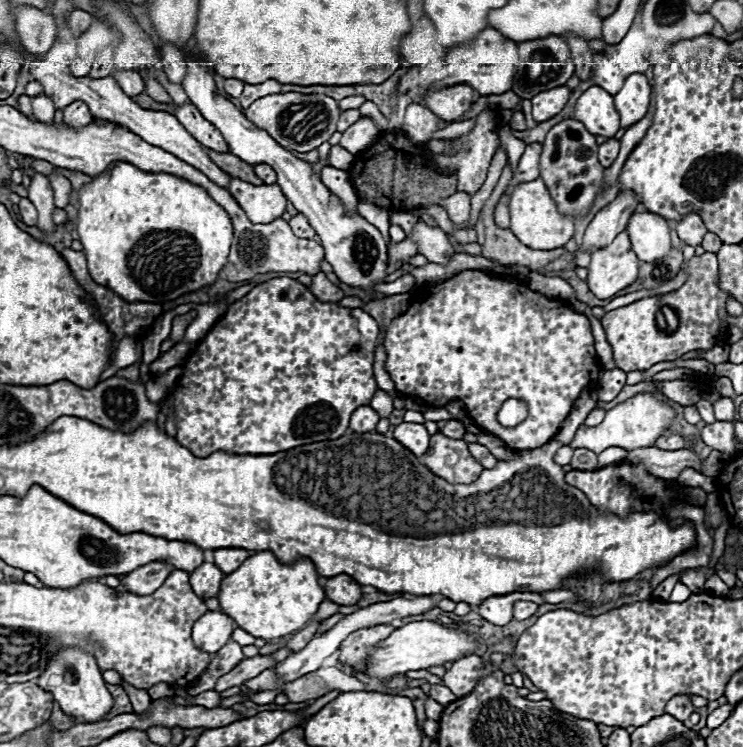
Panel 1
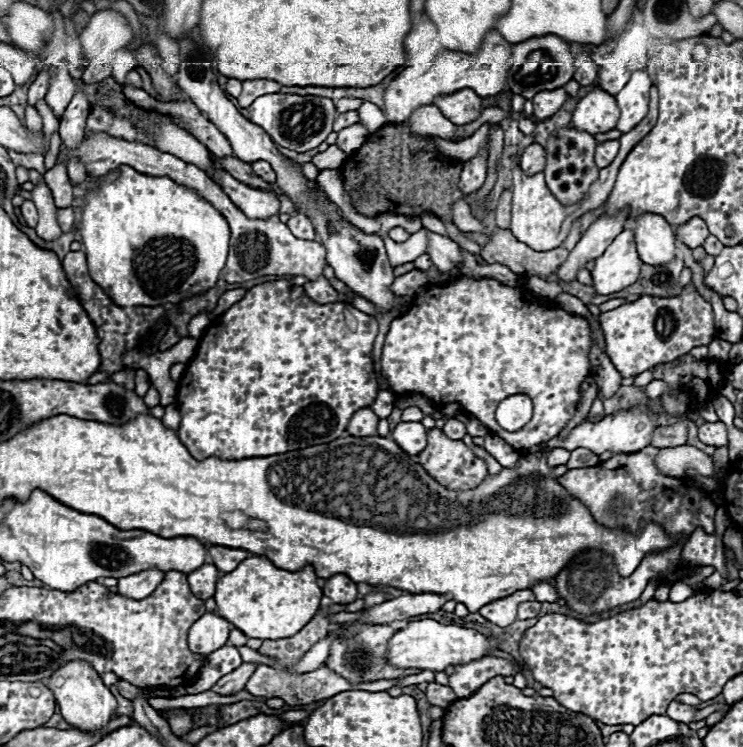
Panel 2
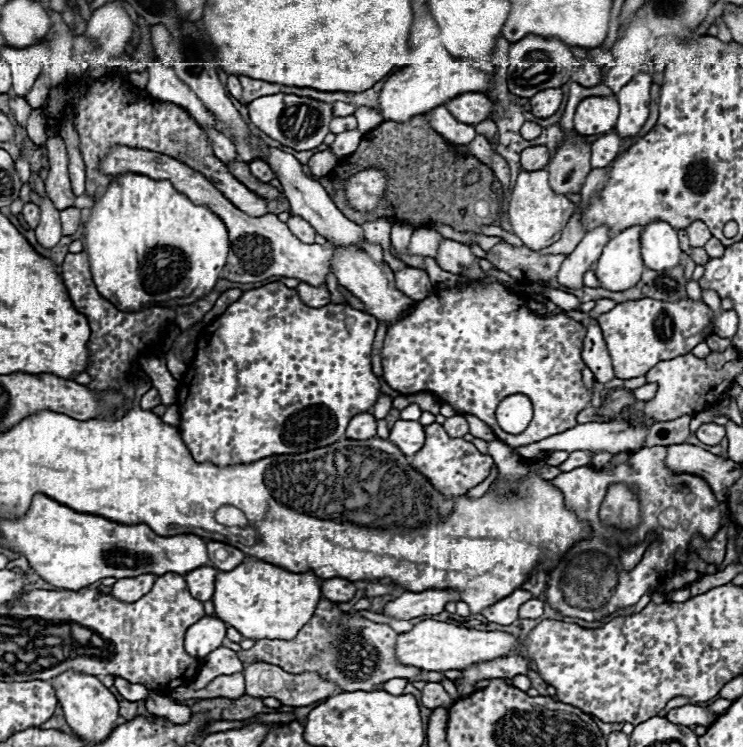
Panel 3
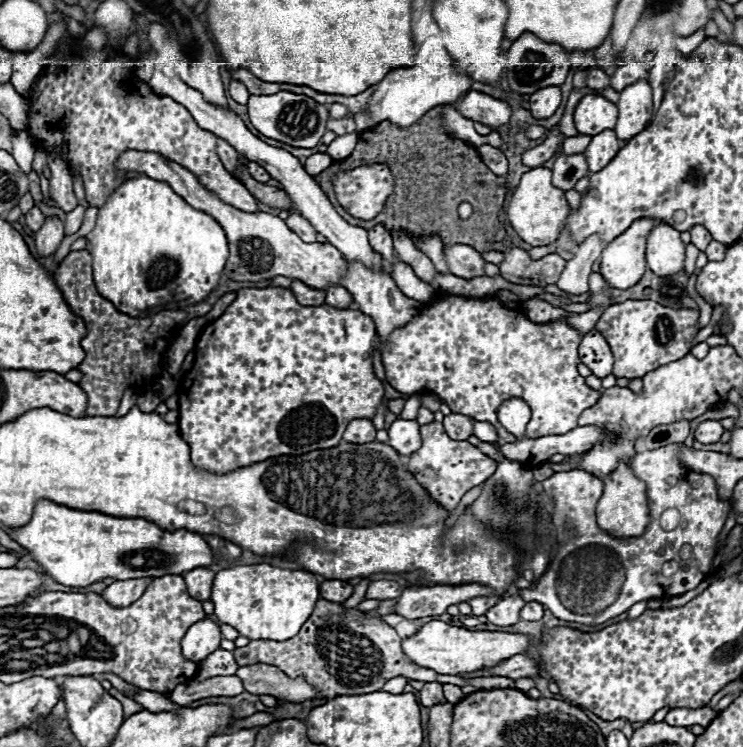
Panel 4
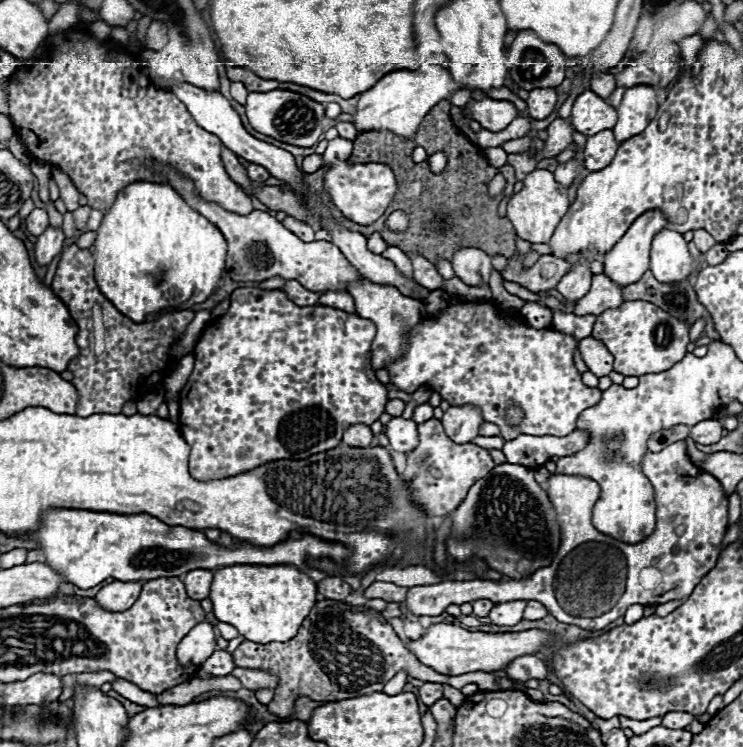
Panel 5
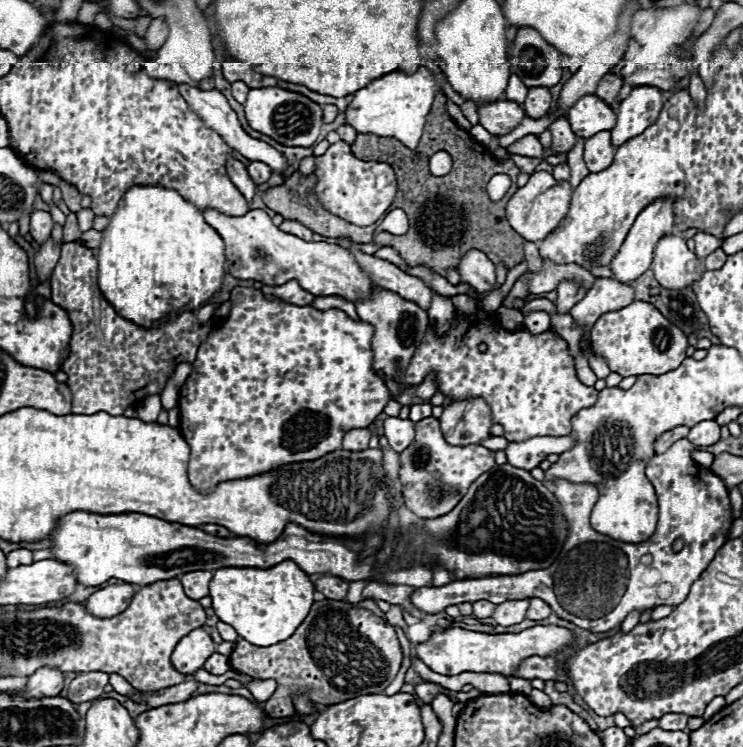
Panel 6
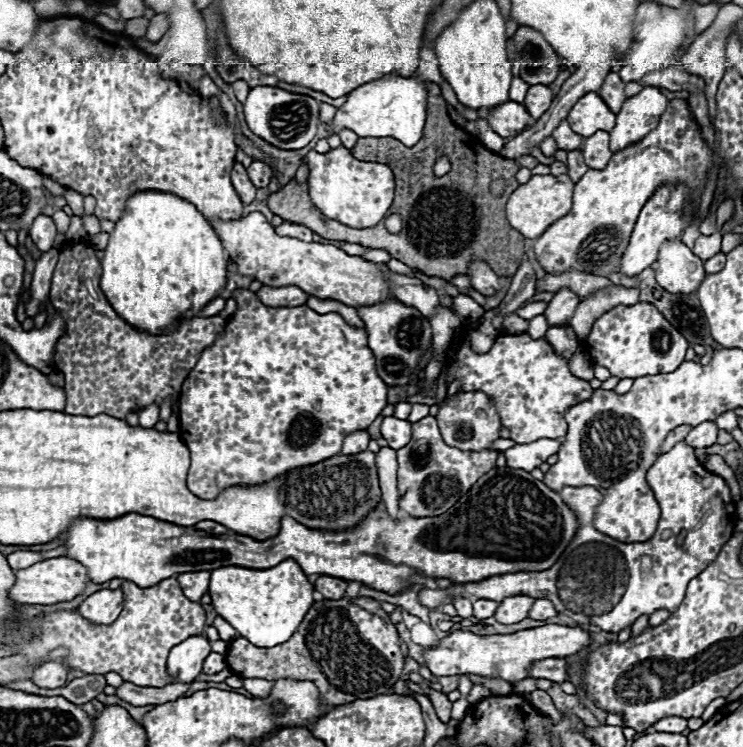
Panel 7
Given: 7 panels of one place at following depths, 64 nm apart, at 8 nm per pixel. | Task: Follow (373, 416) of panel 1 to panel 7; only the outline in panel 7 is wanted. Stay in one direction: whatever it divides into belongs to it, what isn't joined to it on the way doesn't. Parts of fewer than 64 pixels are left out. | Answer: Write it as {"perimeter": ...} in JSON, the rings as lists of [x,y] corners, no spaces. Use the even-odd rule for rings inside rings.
{"perimeter":[[[358,430],[358,432],[352,432],[344,438],[344,446],[342,446],[342,454],[358,454],[358,452],[364,452],[366,446],[370,442],[370,436],[366,430]]]}

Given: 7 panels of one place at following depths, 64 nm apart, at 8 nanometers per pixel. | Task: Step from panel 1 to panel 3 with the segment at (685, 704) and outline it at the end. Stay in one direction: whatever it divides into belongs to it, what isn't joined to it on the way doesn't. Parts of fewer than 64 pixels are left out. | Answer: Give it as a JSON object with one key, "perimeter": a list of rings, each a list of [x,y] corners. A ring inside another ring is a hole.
{"perimeter":[[[686,704],[680,708],[672,708],[666,718],[674,724],[684,724],[684,726],[692,726],[692,724],[700,724],[700,726],[710,726],[714,714],[708,712],[706,708],[694,706],[694,704]]]}

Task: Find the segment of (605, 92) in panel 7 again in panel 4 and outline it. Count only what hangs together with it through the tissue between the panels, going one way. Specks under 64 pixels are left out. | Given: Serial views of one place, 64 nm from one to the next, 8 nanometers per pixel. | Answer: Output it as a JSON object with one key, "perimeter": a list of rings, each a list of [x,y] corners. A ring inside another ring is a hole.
{"perimeter":[[[586,68],[586,86],[594,90],[602,90],[610,86],[610,76],[598,68]]]}

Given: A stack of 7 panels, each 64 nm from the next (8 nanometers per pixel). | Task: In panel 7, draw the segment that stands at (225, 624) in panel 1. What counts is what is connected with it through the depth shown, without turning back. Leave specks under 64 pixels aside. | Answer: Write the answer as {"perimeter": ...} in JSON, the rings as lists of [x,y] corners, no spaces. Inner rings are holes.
{"perimeter":[[[196,634],[176,644],[168,654],[168,672],[182,684],[194,682],[202,672],[202,660],[212,652],[212,646],[204,634]]]}

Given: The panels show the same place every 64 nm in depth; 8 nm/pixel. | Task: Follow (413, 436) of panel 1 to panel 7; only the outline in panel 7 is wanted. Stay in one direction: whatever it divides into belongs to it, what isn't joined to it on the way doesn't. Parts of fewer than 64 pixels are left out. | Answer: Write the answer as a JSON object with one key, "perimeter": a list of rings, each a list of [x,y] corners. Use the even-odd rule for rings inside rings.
{"perimeter":[[[394,416],[384,418],[382,422],[382,438],[388,440],[388,446],[394,450],[404,448],[412,438],[412,424],[408,420],[400,420]]]}

